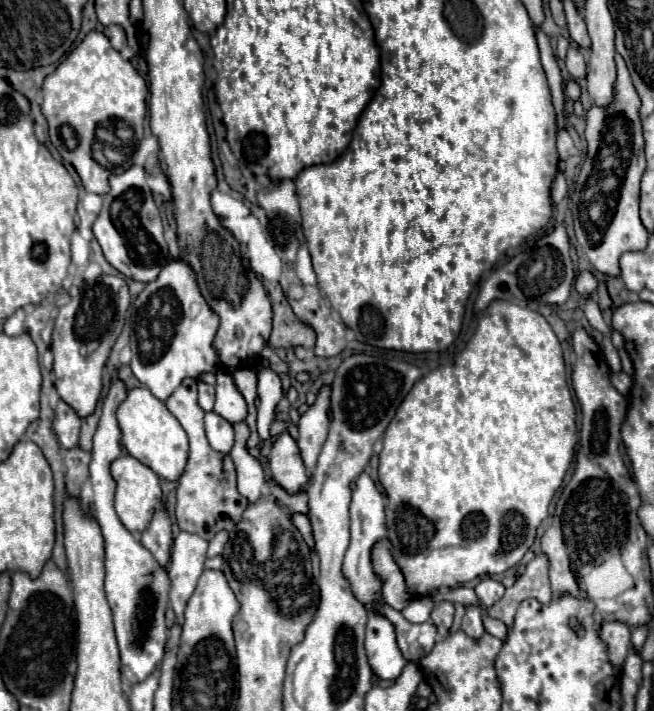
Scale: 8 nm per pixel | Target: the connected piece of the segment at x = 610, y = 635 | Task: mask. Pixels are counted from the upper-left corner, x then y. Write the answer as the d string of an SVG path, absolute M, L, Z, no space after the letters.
M606 622L600 630L600 638L606 644L610 664L620 670L630 650L630 628L622 622Z

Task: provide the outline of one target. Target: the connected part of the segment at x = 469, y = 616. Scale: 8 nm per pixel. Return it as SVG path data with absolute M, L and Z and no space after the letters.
M482 602L474 606L466 606L466 614L462 618L462 630L472 638L480 638L484 634L484 624L482 624L484 614L486 614L486 608Z

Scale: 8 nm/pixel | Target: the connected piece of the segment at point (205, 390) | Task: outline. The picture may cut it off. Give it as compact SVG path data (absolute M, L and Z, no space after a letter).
M200 382L198 384L198 404L202 406L204 412L210 412L213 410L214 406L214 388Z

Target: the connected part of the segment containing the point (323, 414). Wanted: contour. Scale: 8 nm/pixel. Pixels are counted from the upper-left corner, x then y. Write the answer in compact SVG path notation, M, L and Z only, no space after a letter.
M324 386L318 394L318 400L314 406L308 408L306 414L302 414L300 422L298 422L298 448L302 454L302 462L306 468L314 468L316 466L316 458L322 450L322 444L326 440L326 432L330 426L328 420L328 408L330 408L330 400L326 400L326 396L330 394L330 388Z

